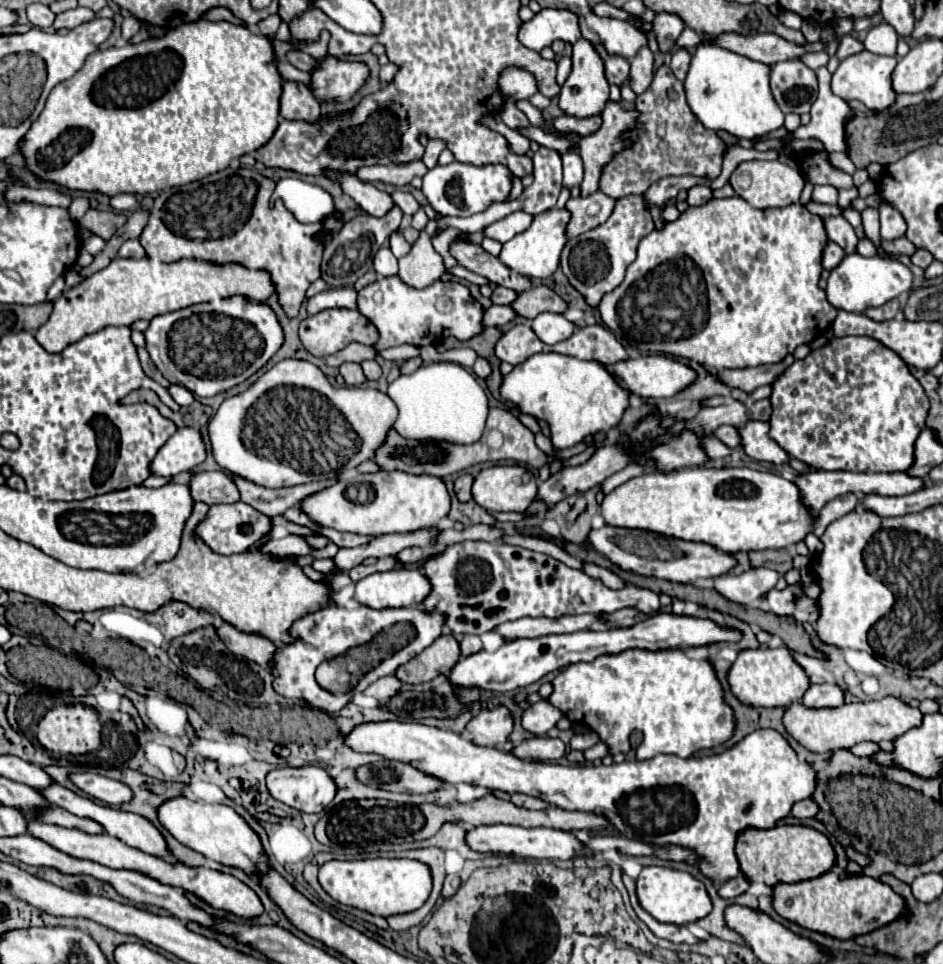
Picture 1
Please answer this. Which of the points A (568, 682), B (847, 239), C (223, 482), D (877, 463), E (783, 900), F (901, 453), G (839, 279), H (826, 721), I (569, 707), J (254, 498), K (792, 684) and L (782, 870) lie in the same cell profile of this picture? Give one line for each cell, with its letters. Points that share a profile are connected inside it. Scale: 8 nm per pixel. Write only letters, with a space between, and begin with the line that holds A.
A I
B
C
D F
E
G
H
J
K
L

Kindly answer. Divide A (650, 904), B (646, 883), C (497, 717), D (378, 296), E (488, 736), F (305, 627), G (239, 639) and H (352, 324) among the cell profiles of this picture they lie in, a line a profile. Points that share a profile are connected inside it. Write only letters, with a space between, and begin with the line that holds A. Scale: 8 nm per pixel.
A B
C E
D
F
G
H

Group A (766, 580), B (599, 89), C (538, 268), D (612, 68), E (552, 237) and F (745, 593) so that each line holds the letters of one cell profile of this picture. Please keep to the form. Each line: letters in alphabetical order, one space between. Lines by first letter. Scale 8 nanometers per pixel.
A F
B
C E
D

